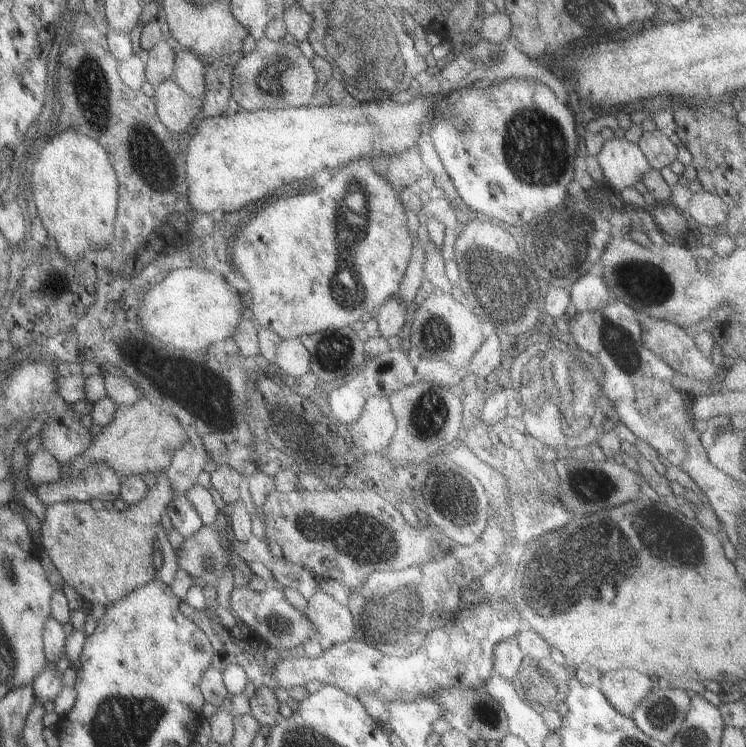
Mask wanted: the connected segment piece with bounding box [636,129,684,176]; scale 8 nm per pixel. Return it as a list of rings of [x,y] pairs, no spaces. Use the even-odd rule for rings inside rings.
[[[657,129],[643,131],[636,145],[647,159],[651,169],[659,170],[663,166],[668,166],[673,174],[679,176],[684,166],[675,158],[676,146],[667,137]]]

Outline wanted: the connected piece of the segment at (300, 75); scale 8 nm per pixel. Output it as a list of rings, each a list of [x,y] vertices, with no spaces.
[[[265,36],[255,41],[251,52],[241,56],[232,69],[230,97],[239,109],[282,109],[310,106],[311,97],[318,92],[315,73],[298,45],[273,41]]]

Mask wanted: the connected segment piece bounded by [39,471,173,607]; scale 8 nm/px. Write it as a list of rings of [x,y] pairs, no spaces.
[[[165,471],[157,472],[157,476],[154,477],[155,483],[147,487],[145,496],[137,504],[131,504],[121,512],[114,509],[94,510],[88,502],[81,501],[54,503],[45,508],[39,528],[40,548],[49,556],[62,582],[73,586],[83,602],[88,601],[91,604],[101,604],[106,607],[154,579],[155,571],[151,565],[155,548],[153,540],[156,538],[154,527],[173,496],[173,490],[165,476]]]

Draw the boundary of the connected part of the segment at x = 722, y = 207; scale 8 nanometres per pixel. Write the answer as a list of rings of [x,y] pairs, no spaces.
[[[703,190],[690,193],[686,208],[687,214],[697,224],[708,228],[717,228],[717,226],[723,224],[728,213],[726,202],[722,198]]]

